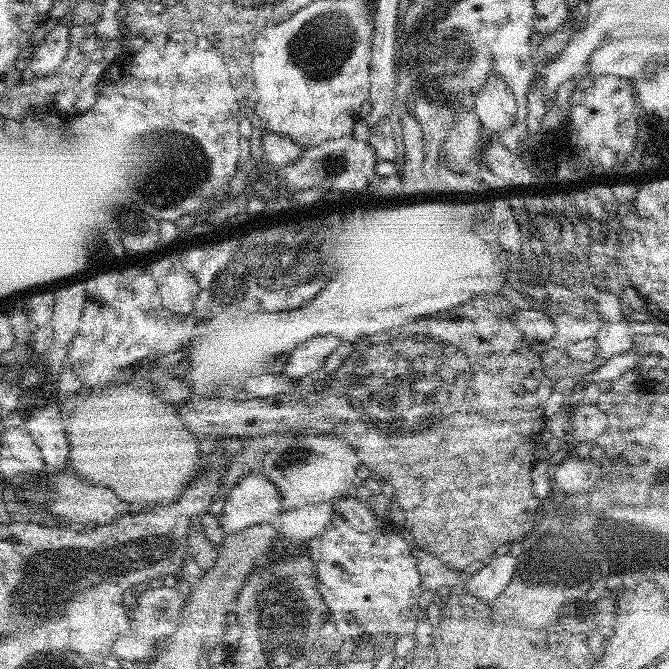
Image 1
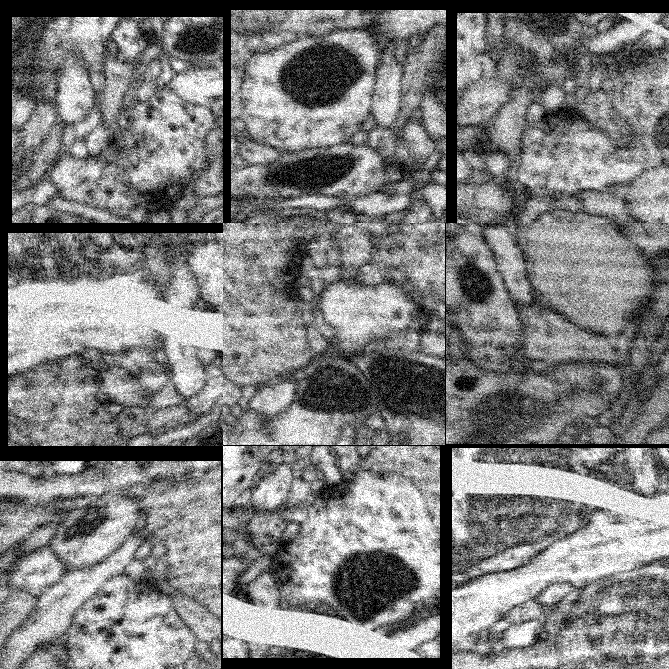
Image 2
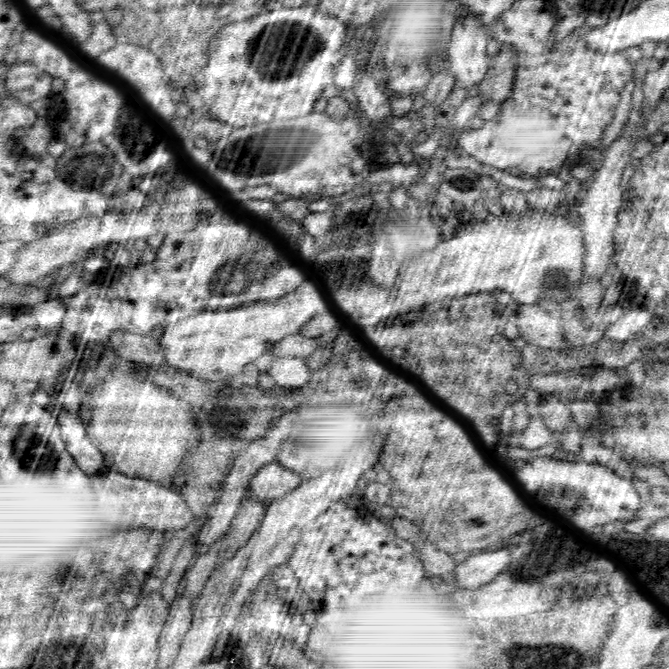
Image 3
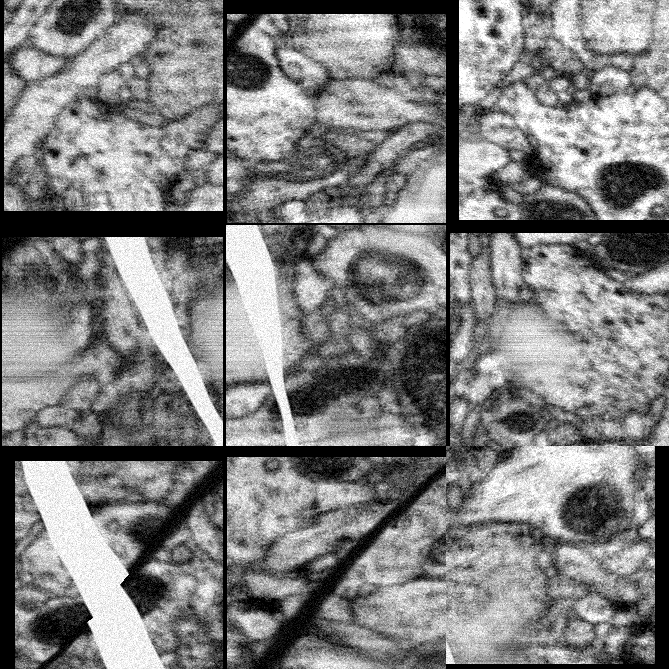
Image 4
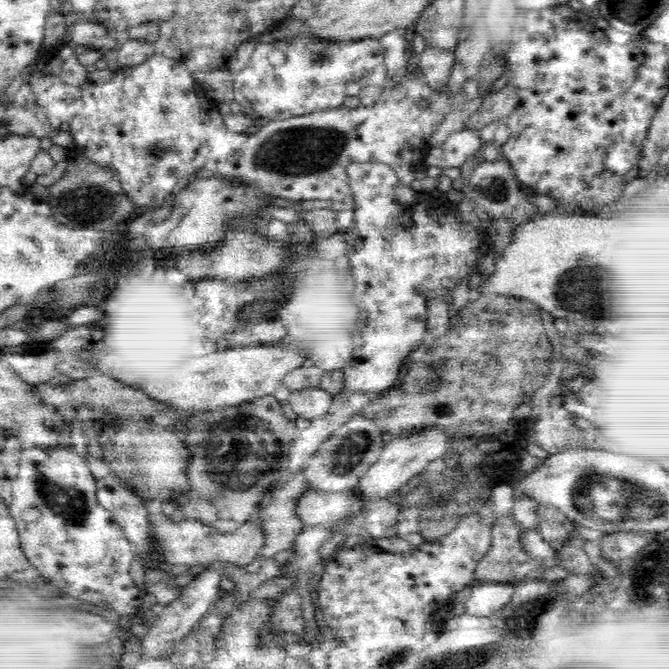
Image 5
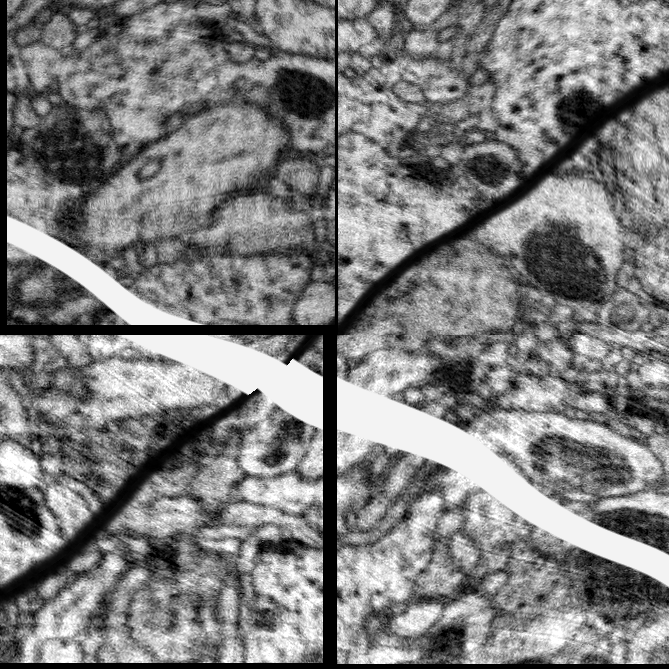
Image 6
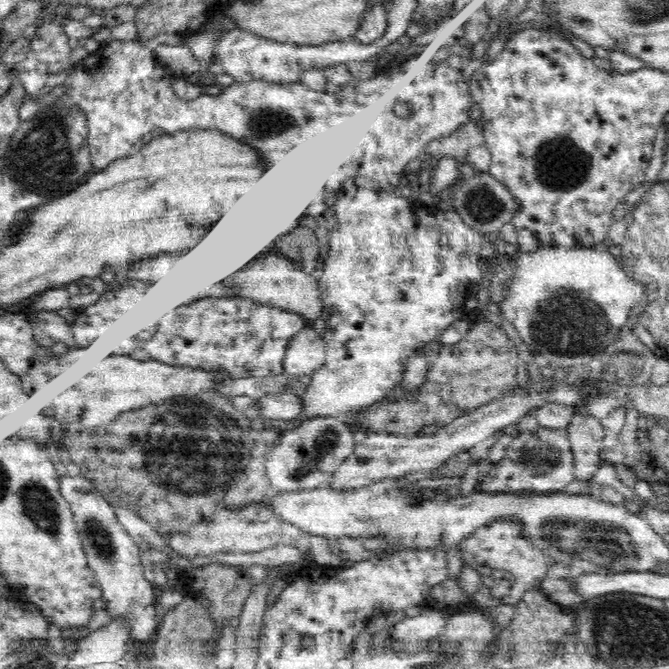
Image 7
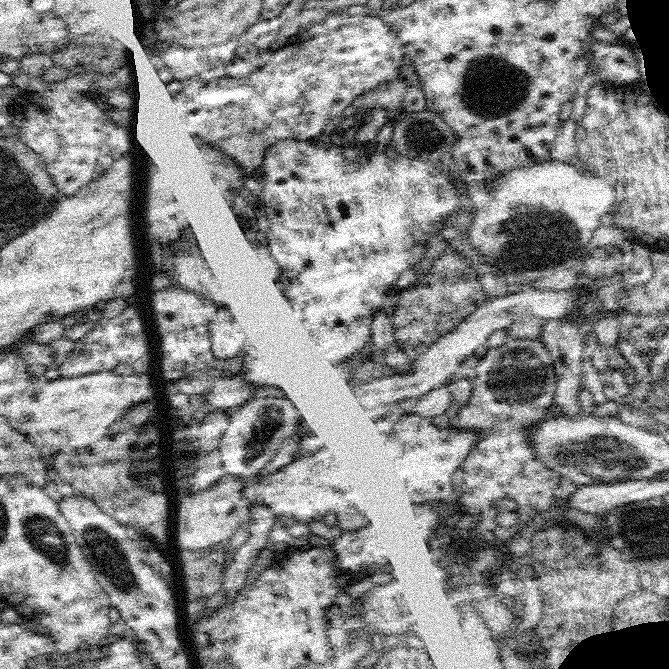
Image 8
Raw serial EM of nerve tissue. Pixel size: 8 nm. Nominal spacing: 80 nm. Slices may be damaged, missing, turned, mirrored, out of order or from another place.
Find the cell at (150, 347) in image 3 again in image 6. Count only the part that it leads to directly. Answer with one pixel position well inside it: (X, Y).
(67, 341)

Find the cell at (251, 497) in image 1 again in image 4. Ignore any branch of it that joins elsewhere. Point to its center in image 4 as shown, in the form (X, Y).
(31, 64)

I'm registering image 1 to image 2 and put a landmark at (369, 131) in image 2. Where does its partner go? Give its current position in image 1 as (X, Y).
(369, 111)

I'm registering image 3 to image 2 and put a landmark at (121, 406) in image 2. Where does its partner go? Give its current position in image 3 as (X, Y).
(521, 345)

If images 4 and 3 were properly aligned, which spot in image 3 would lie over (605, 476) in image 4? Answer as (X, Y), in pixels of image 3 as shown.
(565, 251)

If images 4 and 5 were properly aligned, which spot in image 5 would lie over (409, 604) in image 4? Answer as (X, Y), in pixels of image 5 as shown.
(210, 376)

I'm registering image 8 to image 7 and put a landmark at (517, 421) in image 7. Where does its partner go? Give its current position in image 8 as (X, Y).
(491, 346)

